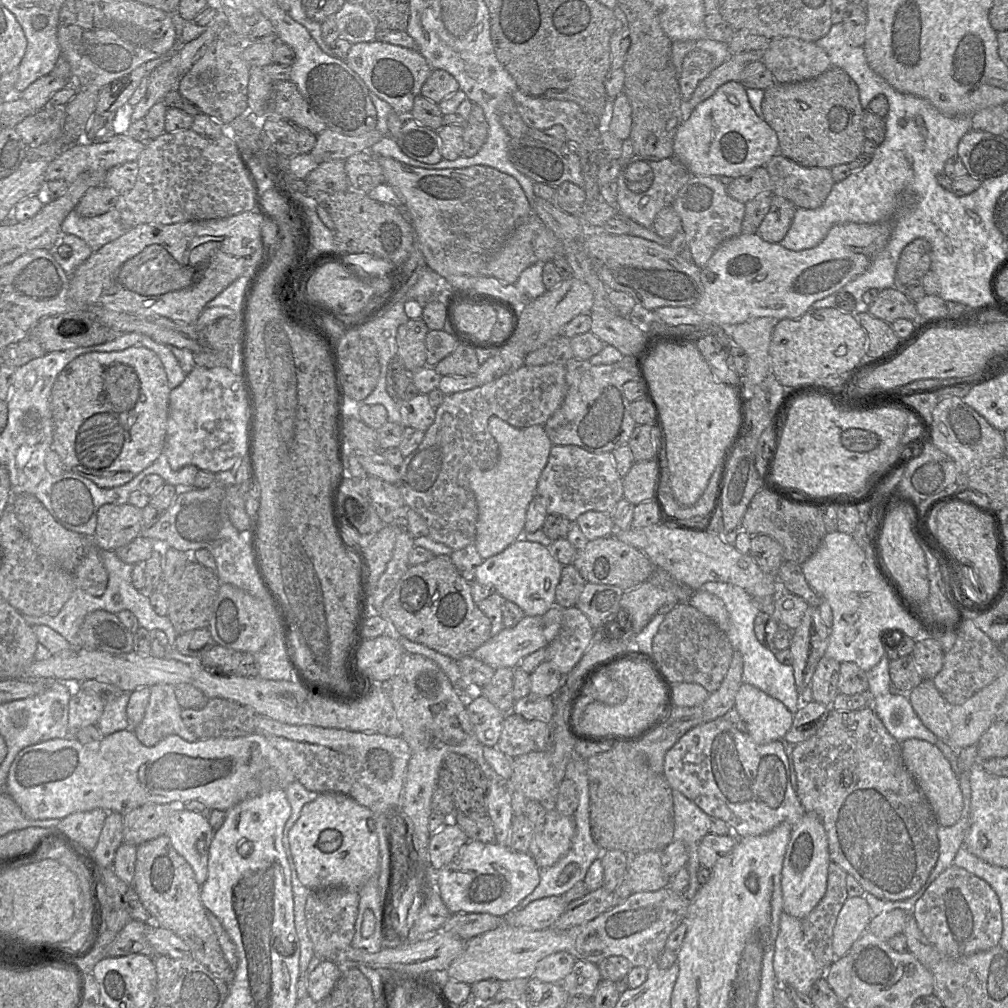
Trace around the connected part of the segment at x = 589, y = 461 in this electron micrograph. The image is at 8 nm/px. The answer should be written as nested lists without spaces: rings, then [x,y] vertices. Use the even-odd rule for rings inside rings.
[[[553,445],[539,477],[537,494],[543,499],[548,514],[560,515],[575,522],[587,511],[611,514],[618,501],[623,498],[623,477],[617,472],[610,452],[592,453],[575,445]]]

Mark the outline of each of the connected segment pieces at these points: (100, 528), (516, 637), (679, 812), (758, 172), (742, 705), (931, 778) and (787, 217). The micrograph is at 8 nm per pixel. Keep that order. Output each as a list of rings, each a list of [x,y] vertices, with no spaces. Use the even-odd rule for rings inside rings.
[[[107,503],[97,512],[97,526],[92,541],[100,550],[115,551],[138,537],[142,530],[141,508],[129,503]]]
[[[554,605],[545,614],[539,616],[525,615],[514,627],[504,627],[496,636],[477,648],[472,656],[481,662],[498,668],[515,668],[521,660],[529,654],[547,646],[559,633],[561,627],[562,610]]]
[[[672,790],[672,797],[674,810],[673,841],[683,842],[687,850],[688,861],[685,867],[689,873],[689,883],[683,895],[690,902],[700,887],[696,876],[700,867],[698,847],[702,838],[709,832],[710,816],[679,791]]]
[[[757,167],[746,175],[734,178],[726,184],[727,193],[745,204],[760,194],[771,194],[772,182],[765,167]]]
[[[743,681],[735,698],[734,710],[748,735],[760,745],[783,740],[794,716],[781,701]]]
[[[917,738],[903,741],[901,750],[904,764],[930,803],[939,826],[948,827],[955,824],[961,816],[963,797],[958,777],[949,761],[936,745]]]
[[[772,196],[770,208],[756,234],[766,242],[780,244],[791,226],[796,209],[787,199]]]

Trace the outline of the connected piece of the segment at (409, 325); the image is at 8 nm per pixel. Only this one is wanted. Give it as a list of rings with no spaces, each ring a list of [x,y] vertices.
[[[410,319],[397,329],[397,356],[409,372],[426,366],[425,338],[429,332],[422,319]]]

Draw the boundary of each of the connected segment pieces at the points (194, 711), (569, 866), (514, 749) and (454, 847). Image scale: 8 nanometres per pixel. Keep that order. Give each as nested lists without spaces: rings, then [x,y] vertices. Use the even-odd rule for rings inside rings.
[[[210,698],[202,708],[182,708],[185,726],[198,739],[236,738],[255,732],[256,712],[233,700]]]
[[[574,756],[567,764],[565,777],[572,780],[578,792],[578,806],[573,815],[575,833],[569,851],[554,865],[540,869],[540,881],[538,886],[519,904],[520,908],[526,907],[531,902],[550,896],[563,896],[576,883],[584,880],[590,865],[600,858],[603,850],[594,841],[589,819],[589,786],[586,760]]]
[[[509,712],[502,723],[497,748],[511,760],[530,752],[545,751],[550,736],[550,724],[539,720],[527,720]]]
[[[448,819],[441,829],[431,834],[428,851],[432,867],[439,870],[446,866],[468,841],[463,830],[451,819]]]

